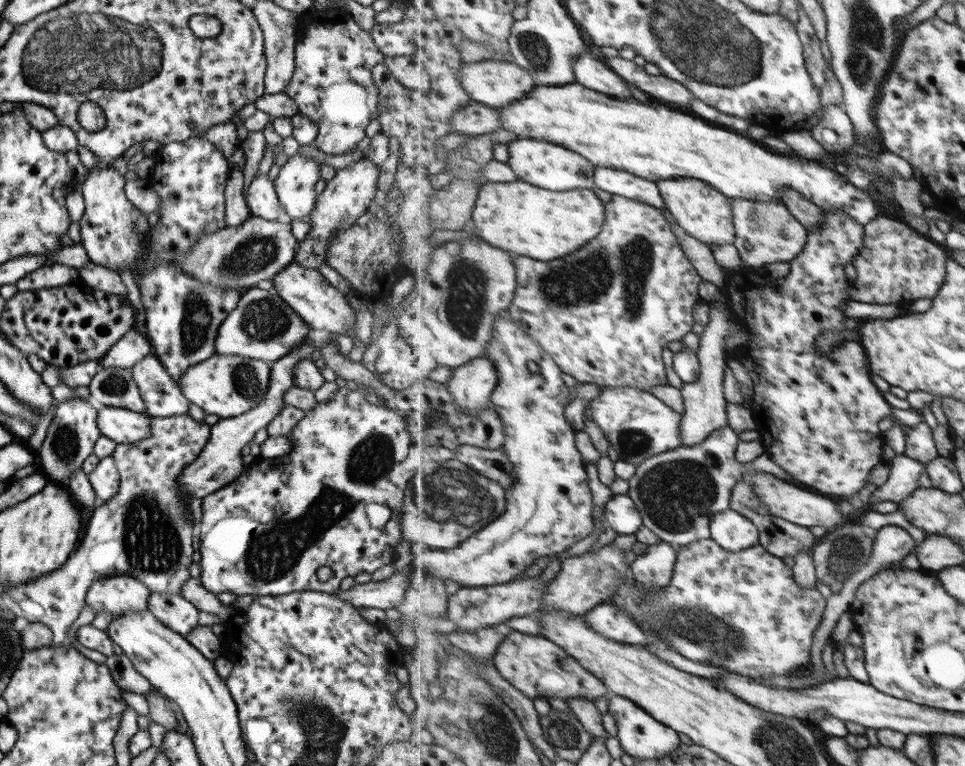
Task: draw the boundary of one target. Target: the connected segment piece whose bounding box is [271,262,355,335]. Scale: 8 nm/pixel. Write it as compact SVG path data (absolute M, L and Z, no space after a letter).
M291 262L275 274L271 280L273 280L275 294L300 316L308 328L324 330L332 335L353 328L355 324L354 310L345 300L345 294L341 294L337 288L330 286L318 270L303 268L297 263Z

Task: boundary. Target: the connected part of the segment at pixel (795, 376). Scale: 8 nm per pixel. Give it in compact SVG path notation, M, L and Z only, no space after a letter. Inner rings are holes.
M829 209L824 210L825 222L823 226L817 230L811 230L811 234L808 234L808 244L805 246L804 252L801 252L790 265L791 268L786 276L781 278L775 278L770 276L765 269L749 269L740 267L733 272L729 277L728 283L725 285L725 294L731 302L731 308L733 312L745 320L745 328L752 332L752 343L740 347L735 356L740 360L740 364L743 366L752 382L754 383L754 404L753 404L753 415L757 419L757 431L760 434L760 439L766 448L768 456L777 464L780 468L785 470L790 476L798 480L799 485L809 490L819 492L823 495L833 495L837 497L844 497L845 499L850 498L853 494L858 494L861 488L865 488L865 482L871 474L871 470L875 468L875 464L879 464L883 460L883 446L886 445L885 438L883 438L883 432L879 430L879 422L885 418L885 416L892 416L894 406L891 406L890 402L887 402L886 396L879 391L879 388L873 384L873 378L871 378L869 358L867 358L867 352L863 348L862 343L858 341L847 341L843 339L829 354L821 356L817 354L817 337L821 336L824 332L843 332L847 326L845 326L845 320L848 316L844 313L842 306L846 306L852 295L849 294L849 278L845 274L845 266L847 264L853 264L861 249L863 249L863 235L865 235L865 228L861 226L859 222L855 222L855 219L844 213L841 209Z

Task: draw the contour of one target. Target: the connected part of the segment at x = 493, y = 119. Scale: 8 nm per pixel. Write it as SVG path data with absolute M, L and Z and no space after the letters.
M483 103L473 104L462 108L450 120L453 133L484 135L502 128L499 108Z

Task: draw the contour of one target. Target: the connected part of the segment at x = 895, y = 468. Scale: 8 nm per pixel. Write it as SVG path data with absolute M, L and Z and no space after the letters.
M895 455L890 461L888 479L872 492L869 503L876 506L880 502L907 500L919 488L921 472L926 465L905 455Z

